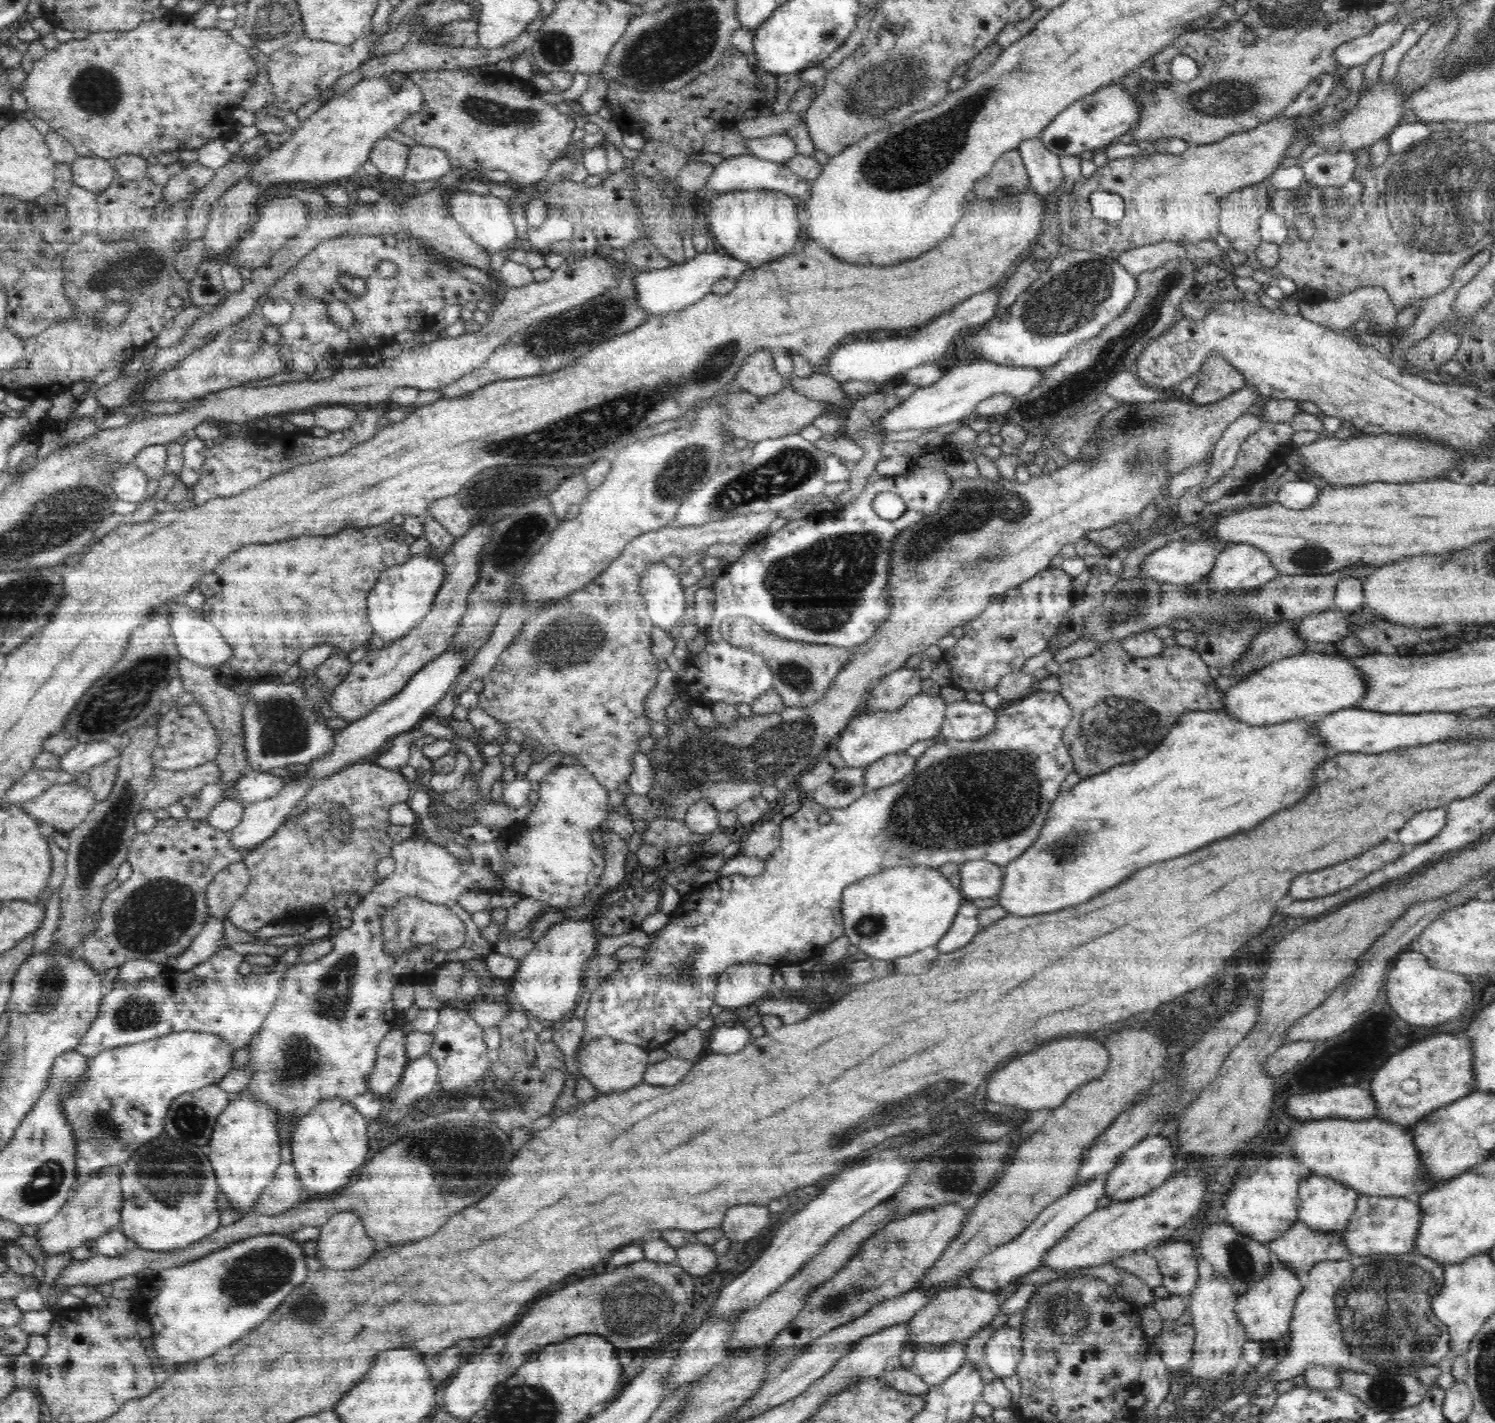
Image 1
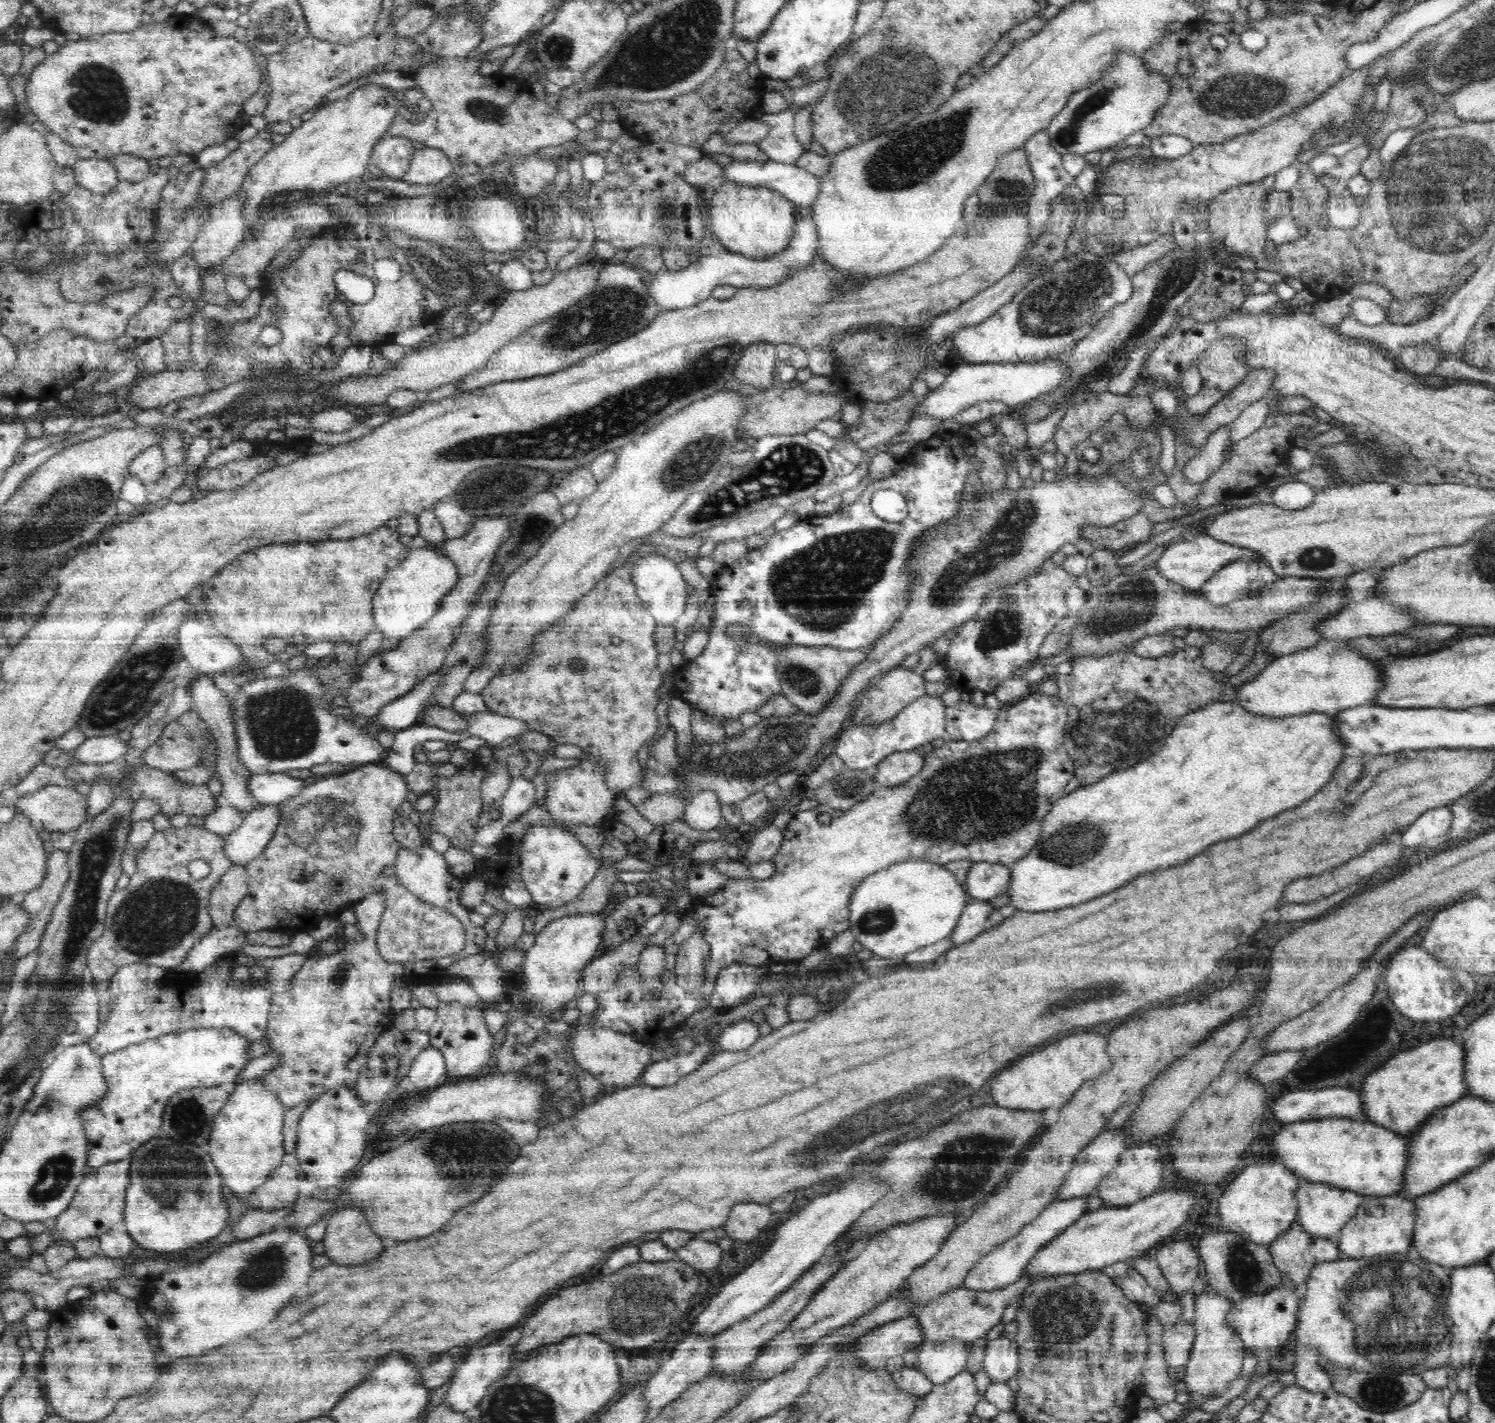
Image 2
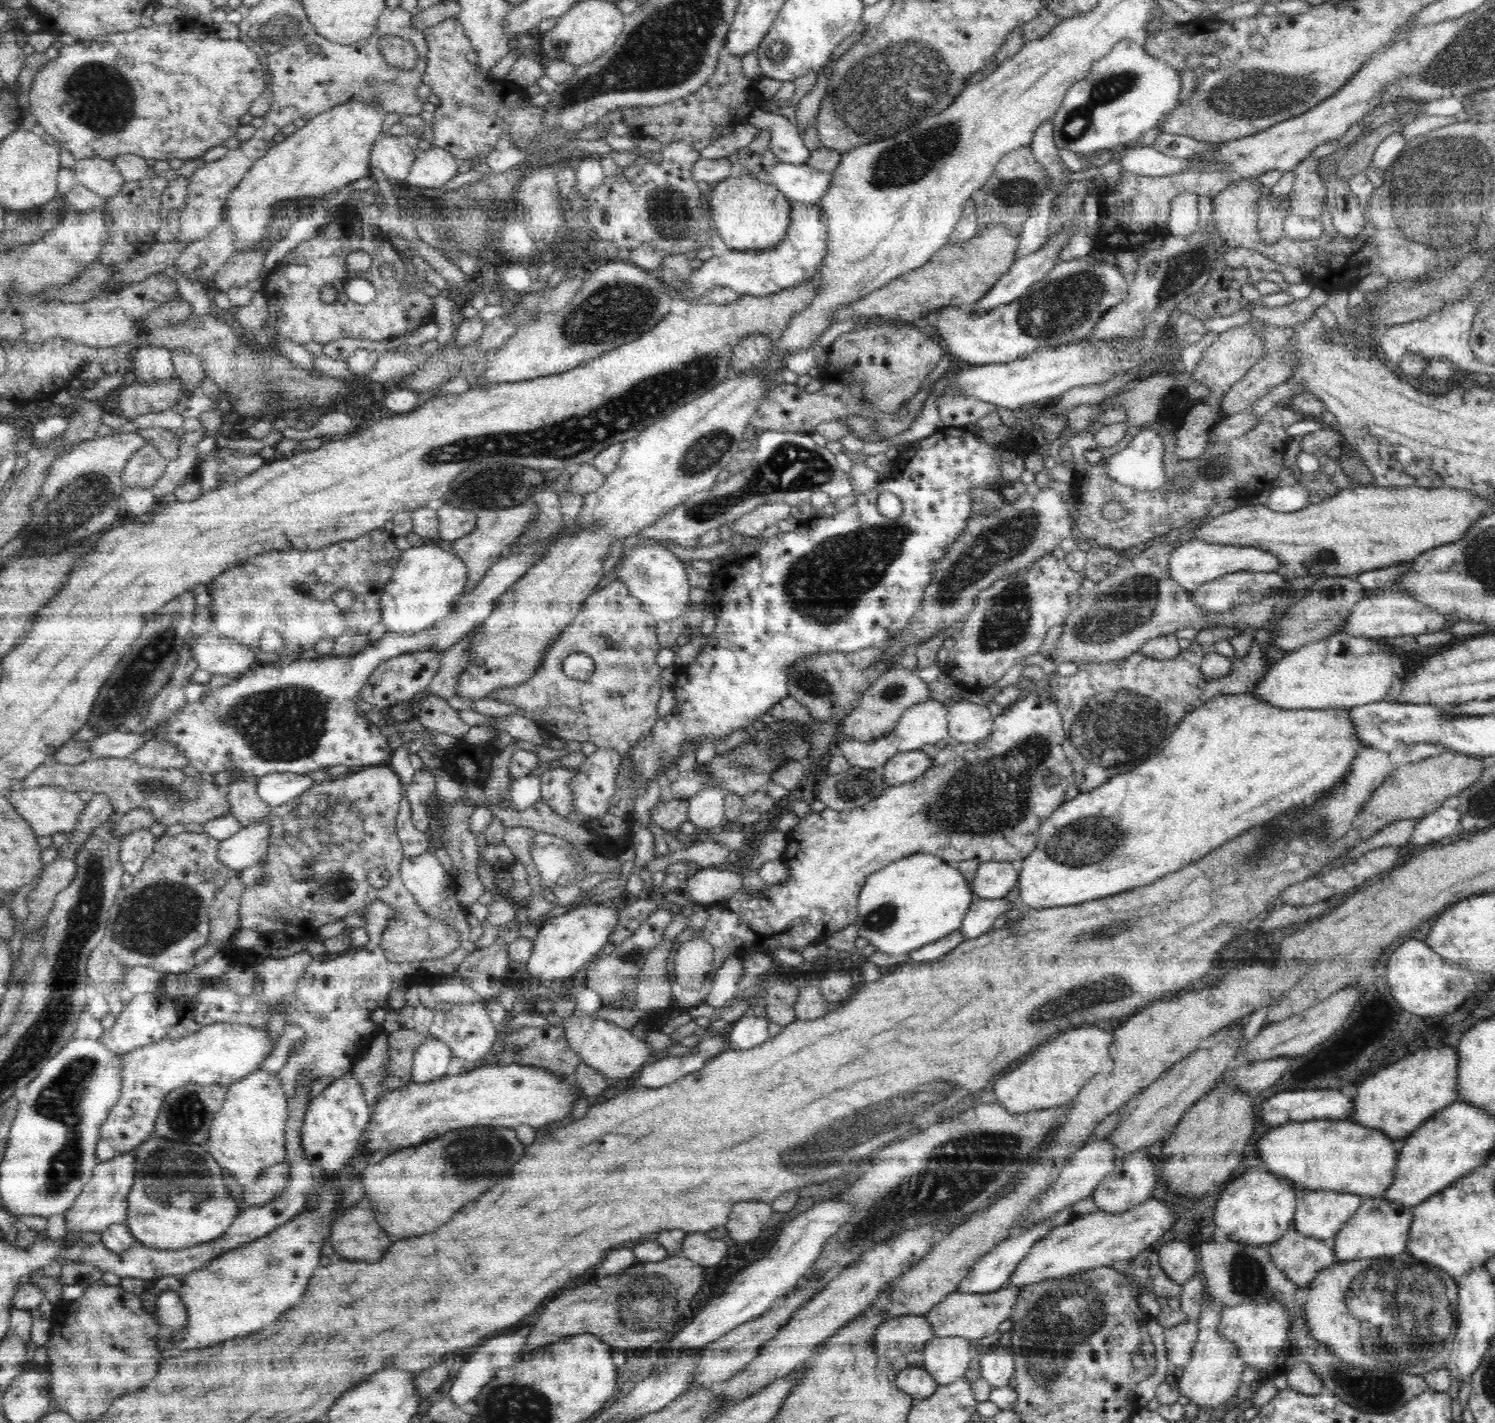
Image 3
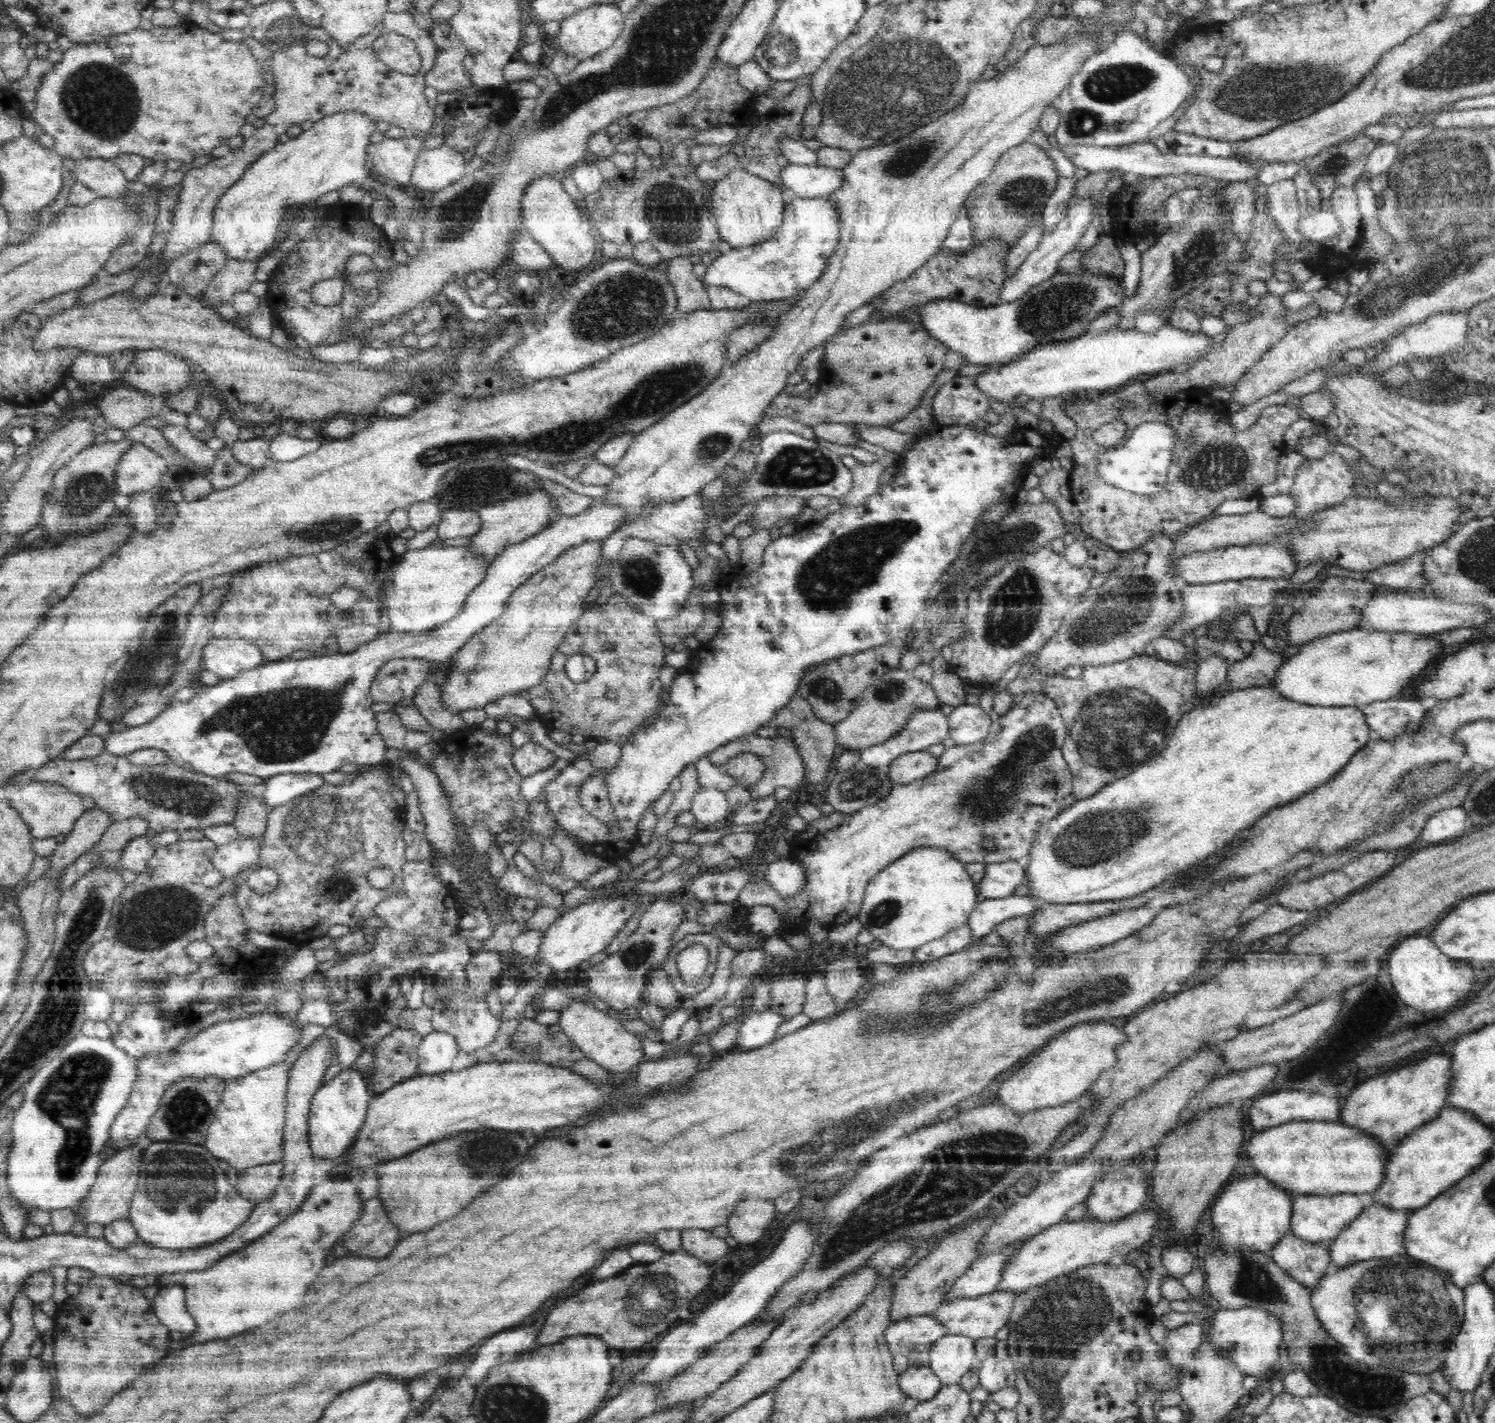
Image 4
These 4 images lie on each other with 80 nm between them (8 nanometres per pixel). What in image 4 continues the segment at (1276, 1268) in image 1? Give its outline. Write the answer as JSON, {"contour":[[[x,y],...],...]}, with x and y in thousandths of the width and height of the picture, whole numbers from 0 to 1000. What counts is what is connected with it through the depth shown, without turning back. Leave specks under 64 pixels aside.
{"contour":[[[831,918],[827,920],[815,919],[808,935],[808,941],[817,948],[817,951],[824,955],[831,966],[844,968],[850,964],[852,957],[855,956],[855,949],[859,942],[858,928],[851,923],[843,919]]]}

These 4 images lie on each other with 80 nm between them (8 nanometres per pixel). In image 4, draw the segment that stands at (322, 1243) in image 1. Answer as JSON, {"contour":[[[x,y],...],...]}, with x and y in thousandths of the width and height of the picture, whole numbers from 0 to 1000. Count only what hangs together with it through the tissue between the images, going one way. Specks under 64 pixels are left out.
{"contour":[[[253,841],[243,845],[243,852],[237,859],[225,872],[234,881],[256,884],[266,874],[266,864],[261,860],[256,843]]]}

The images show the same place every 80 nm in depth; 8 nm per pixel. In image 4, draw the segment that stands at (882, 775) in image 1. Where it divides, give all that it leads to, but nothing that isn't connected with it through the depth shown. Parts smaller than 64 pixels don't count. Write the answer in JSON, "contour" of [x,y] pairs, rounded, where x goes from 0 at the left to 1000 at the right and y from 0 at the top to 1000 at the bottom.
{"contour":[[[620,526],[607,528],[595,537],[593,545],[598,553],[605,552],[623,545],[627,537],[627,533],[625,533]]]}

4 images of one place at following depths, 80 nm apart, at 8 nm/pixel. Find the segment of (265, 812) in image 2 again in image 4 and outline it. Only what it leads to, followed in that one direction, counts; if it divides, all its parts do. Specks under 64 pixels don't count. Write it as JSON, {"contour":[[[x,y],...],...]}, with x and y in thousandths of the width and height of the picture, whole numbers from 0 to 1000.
{"contour":[[[159,588],[153,593],[145,594],[140,605],[142,611],[146,611],[150,616],[157,616],[165,611],[174,603],[175,588]]]}

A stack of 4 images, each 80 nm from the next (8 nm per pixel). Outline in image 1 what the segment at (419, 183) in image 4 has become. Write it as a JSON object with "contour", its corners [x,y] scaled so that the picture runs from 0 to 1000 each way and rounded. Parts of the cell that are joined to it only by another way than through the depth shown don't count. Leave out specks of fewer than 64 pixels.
{"contour":[[[278,102],[274,104],[272,117],[268,126],[273,129],[286,126],[292,128],[302,118],[300,109],[295,105]]]}

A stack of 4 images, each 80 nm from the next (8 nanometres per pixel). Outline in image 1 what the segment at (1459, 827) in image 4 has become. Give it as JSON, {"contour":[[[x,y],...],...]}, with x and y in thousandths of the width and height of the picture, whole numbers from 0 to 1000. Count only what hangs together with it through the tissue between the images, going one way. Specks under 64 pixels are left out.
{"contour":[[[967,567],[948,571],[935,584],[936,591],[940,596],[956,591],[966,582],[967,574]]]}

